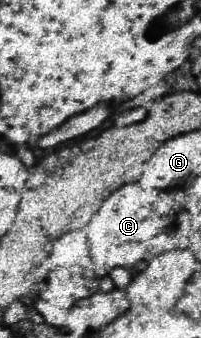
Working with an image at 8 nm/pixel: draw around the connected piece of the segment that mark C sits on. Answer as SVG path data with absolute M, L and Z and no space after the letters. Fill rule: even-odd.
M127 183L113 191L97 215L85 227L87 239L91 243L93 253L117 253L117 267L131 267L139 261L149 261L163 251L171 251L183 247L179 241L179 215L181 203L173 199L173 195L161 195L157 191L145 191L139 183Z

